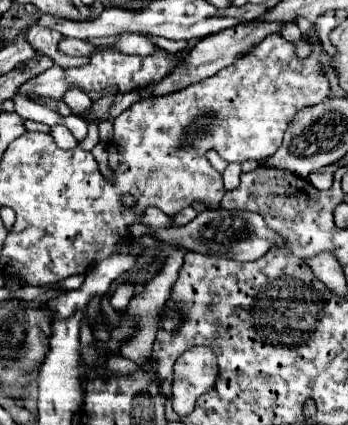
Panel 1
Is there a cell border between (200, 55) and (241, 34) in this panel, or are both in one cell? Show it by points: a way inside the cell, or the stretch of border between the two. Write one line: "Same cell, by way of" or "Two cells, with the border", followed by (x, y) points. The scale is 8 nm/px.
Same cell, by way of (223, 51)

